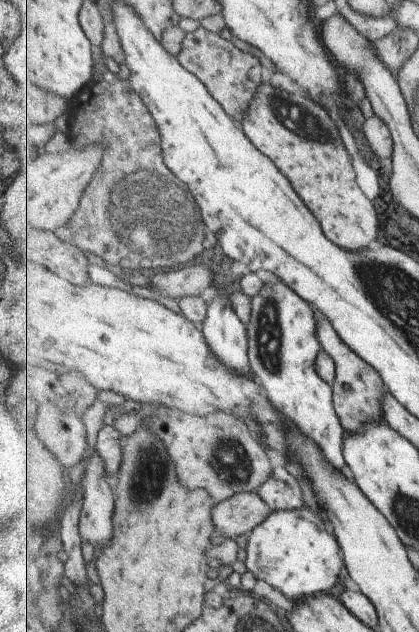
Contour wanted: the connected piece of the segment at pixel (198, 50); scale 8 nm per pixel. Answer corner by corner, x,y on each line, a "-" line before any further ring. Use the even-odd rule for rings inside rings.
199,27
195,32
186,33
183,51
177,60
208,88
232,119
243,123
264,82
262,64
254,54
238,48
234,42
218,33

